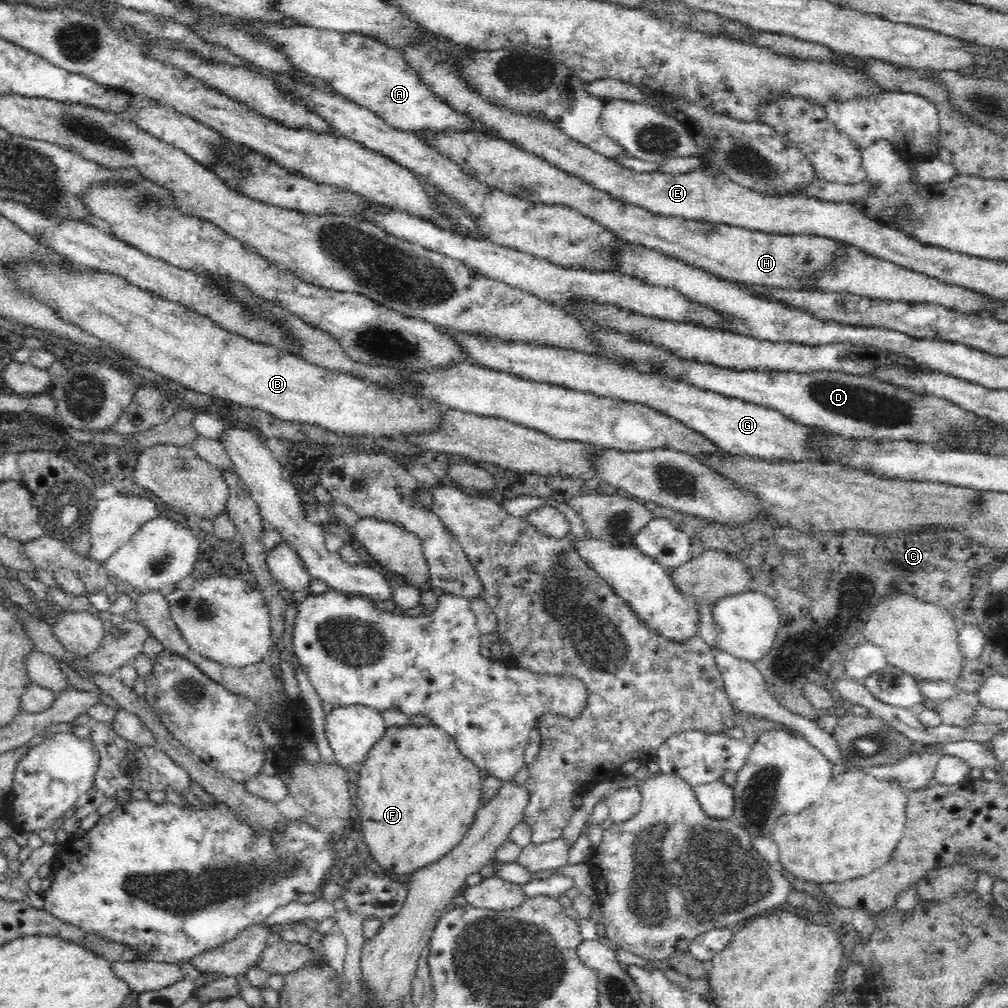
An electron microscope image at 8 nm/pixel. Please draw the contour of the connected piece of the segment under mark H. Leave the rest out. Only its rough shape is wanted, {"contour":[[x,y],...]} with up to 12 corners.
{"contour":[[418,135],[466,174],[569,205],[727,281],[807,290],[836,239],[626,204],[504,139]]}

